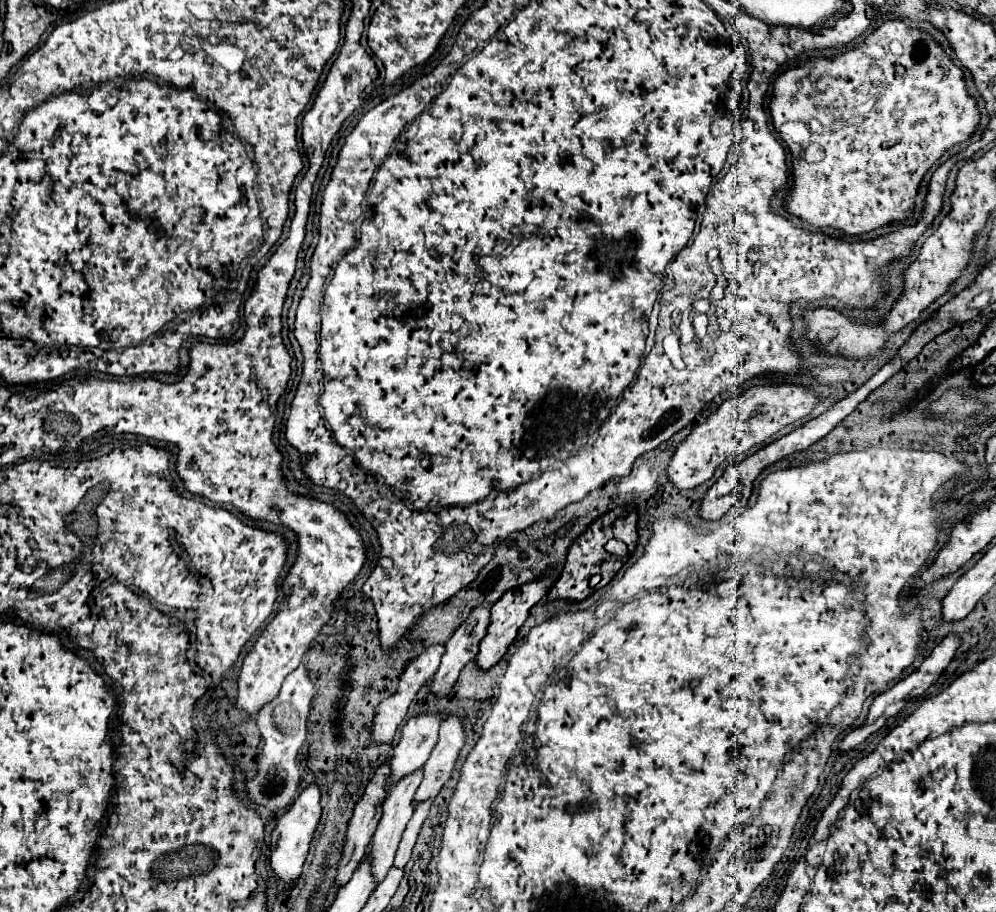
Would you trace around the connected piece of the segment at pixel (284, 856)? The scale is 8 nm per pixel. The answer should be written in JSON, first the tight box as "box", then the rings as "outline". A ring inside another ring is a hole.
{"box":[270,784,322,886],"outline":[[[310,784],[300,792],[300,796],[294,800],[294,804],[280,816],[274,832],[272,832],[272,842],[270,842],[270,866],[276,872],[280,880],[284,880],[286,886],[292,886],[292,882],[300,876],[302,864],[308,856],[308,848],[312,842],[312,836],[318,828],[320,816],[322,816],[322,806],[320,806],[320,786]]]}

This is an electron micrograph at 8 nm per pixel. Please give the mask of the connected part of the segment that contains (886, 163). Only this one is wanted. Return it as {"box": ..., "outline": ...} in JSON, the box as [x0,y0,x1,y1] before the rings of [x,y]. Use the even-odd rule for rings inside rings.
{"box":[770,20,980,236],"outline":[[[900,20],[884,22],[870,36],[866,36],[866,40],[860,46],[856,46],[854,50],[838,54],[836,58],[812,58],[812,60],[802,62],[798,68],[790,68],[784,74],[780,74],[776,84],[774,84],[774,98],[770,102],[770,114],[772,114],[772,122],[774,122],[774,128],[776,128],[778,136],[786,142],[786,146],[792,154],[794,186],[788,194],[788,212],[812,222],[814,226],[840,228],[848,236],[856,236],[856,234],[864,234],[864,232],[882,228],[892,220],[906,220],[908,214],[914,208],[914,196],[916,196],[916,190],[918,190],[926,170],[944,154],[944,150],[964,142],[980,122],[976,102],[966,92],[966,86],[964,86],[964,80],[962,80],[962,70],[952,64],[948,54],[944,54],[944,50],[932,40],[932,36],[928,36],[920,30],[908,28]],[[852,118],[862,118],[862,124],[860,126],[846,126],[846,128],[836,130],[836,132],[830,130],[832,122],[852,120]]]}

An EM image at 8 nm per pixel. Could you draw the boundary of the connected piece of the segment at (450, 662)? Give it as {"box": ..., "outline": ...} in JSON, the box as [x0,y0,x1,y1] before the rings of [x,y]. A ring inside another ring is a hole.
{"box":[432,604,490,696],"outline":[[[480,604],[480,606],[472,608],[466,622],[462,626],[458,626],[454,636],[446,642],[444,660],[432,678],[432,692],[436,696],[450,694],[460,670],[470,660],[476,658],[480,640],[486,636],[488,624],[490,624],[490,606]]]}

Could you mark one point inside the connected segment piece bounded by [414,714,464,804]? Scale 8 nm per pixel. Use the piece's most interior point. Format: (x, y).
(437, 770)

